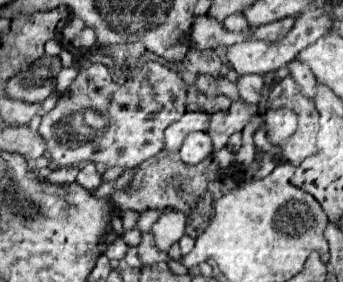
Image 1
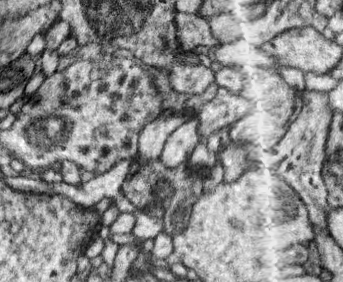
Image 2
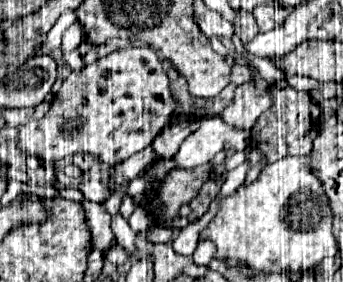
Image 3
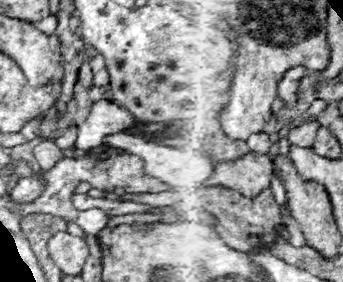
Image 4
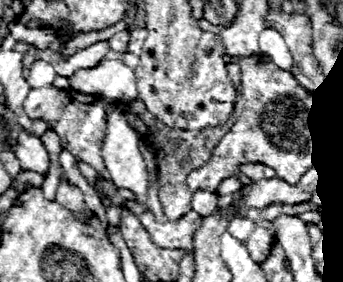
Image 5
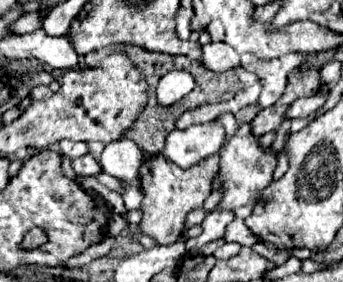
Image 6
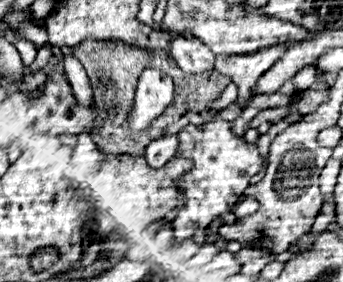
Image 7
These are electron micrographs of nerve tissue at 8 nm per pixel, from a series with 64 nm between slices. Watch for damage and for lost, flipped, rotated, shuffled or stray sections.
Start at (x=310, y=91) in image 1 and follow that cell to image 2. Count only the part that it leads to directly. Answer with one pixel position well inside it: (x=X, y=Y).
(x=295, y=78)

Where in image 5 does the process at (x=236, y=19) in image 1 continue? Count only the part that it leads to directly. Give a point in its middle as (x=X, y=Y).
(x=242, y=229)

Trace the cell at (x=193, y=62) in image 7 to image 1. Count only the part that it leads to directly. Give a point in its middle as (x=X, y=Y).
(x=249, y=87)

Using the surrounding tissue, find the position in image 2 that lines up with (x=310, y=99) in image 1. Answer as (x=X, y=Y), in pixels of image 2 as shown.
(x=290, y=84)

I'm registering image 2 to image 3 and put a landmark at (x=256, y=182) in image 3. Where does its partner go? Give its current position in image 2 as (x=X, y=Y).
(x=231, y=185)

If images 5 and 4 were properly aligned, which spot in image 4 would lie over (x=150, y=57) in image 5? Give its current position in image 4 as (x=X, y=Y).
(x=120, y=70)

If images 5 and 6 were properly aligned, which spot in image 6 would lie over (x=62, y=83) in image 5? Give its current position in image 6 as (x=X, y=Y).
(x=139, y=213)

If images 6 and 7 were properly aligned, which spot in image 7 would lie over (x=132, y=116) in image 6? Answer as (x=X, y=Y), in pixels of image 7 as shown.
(x=117, y=123)

